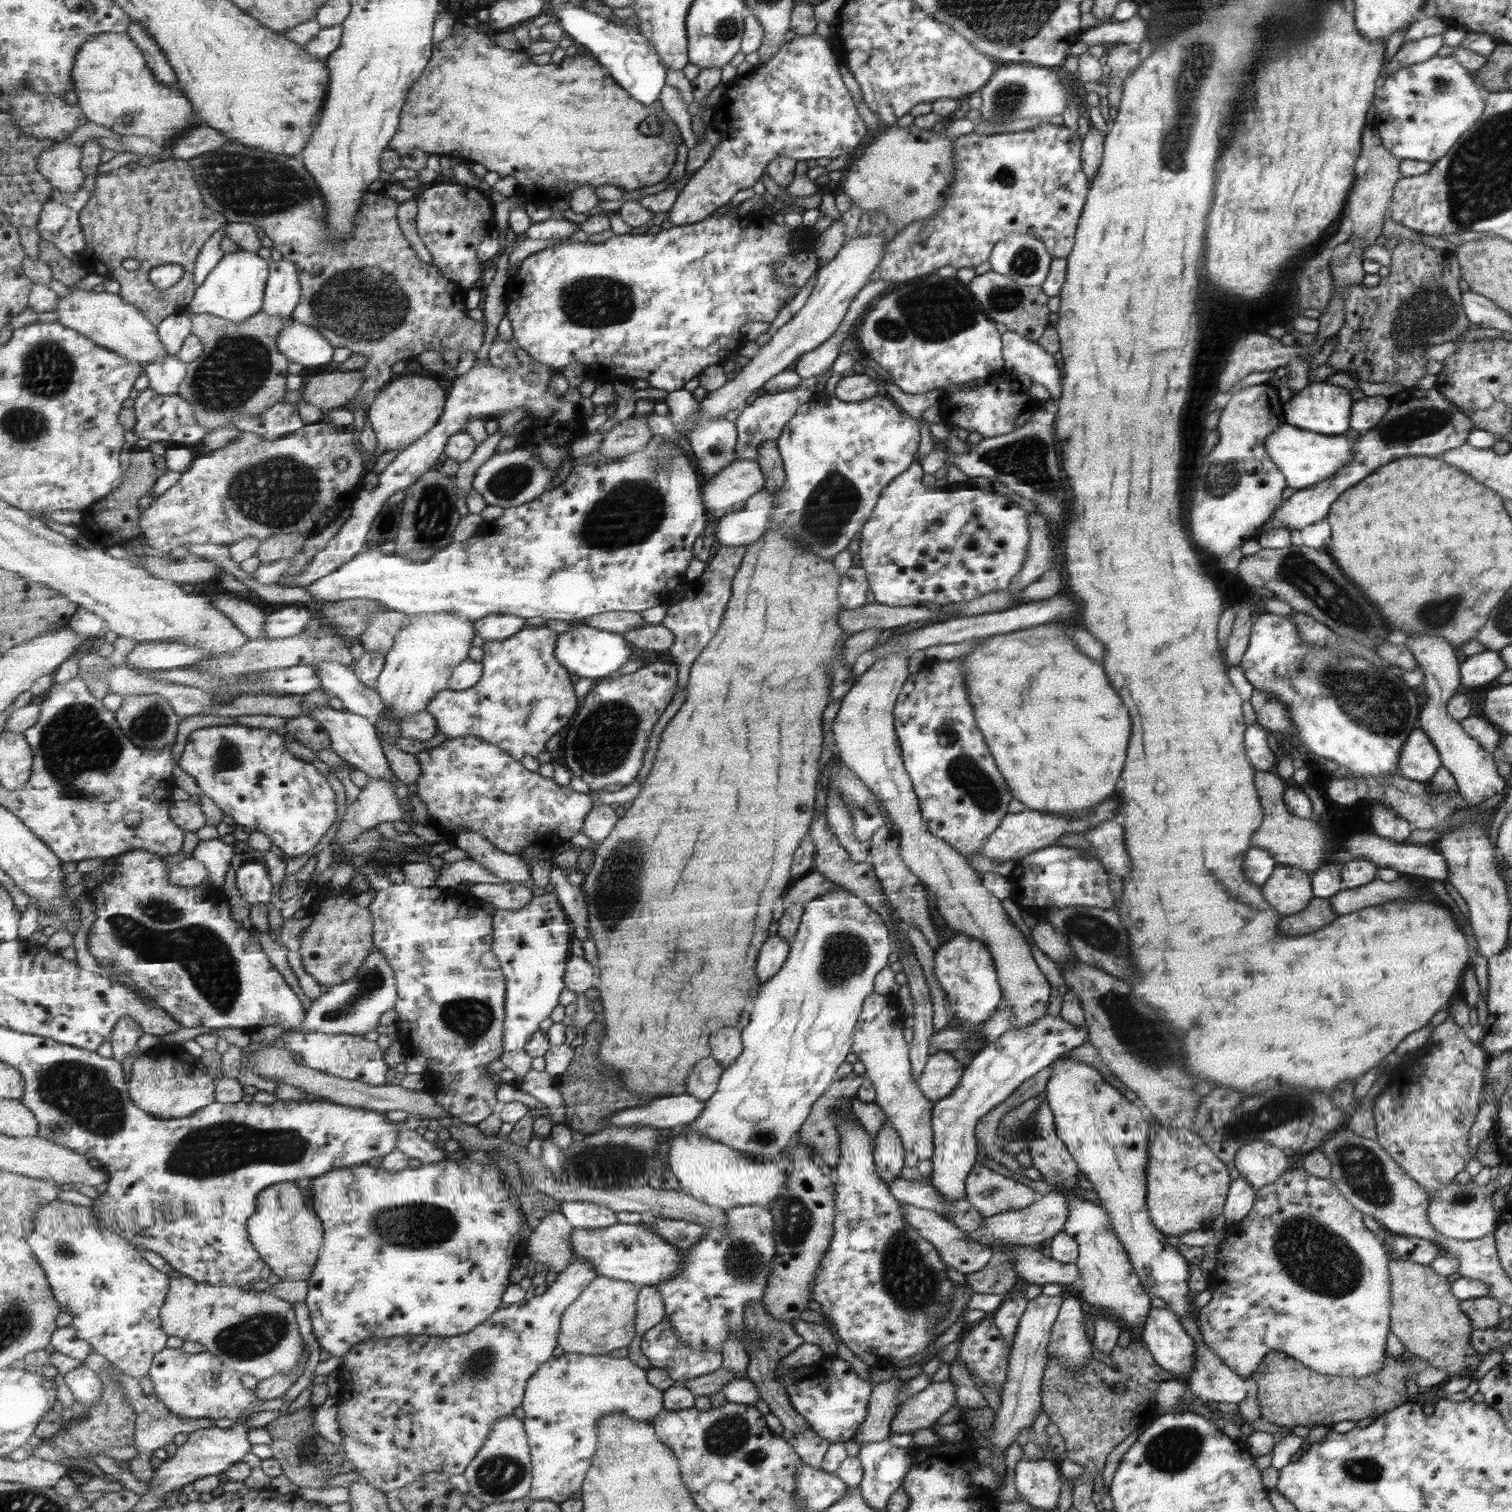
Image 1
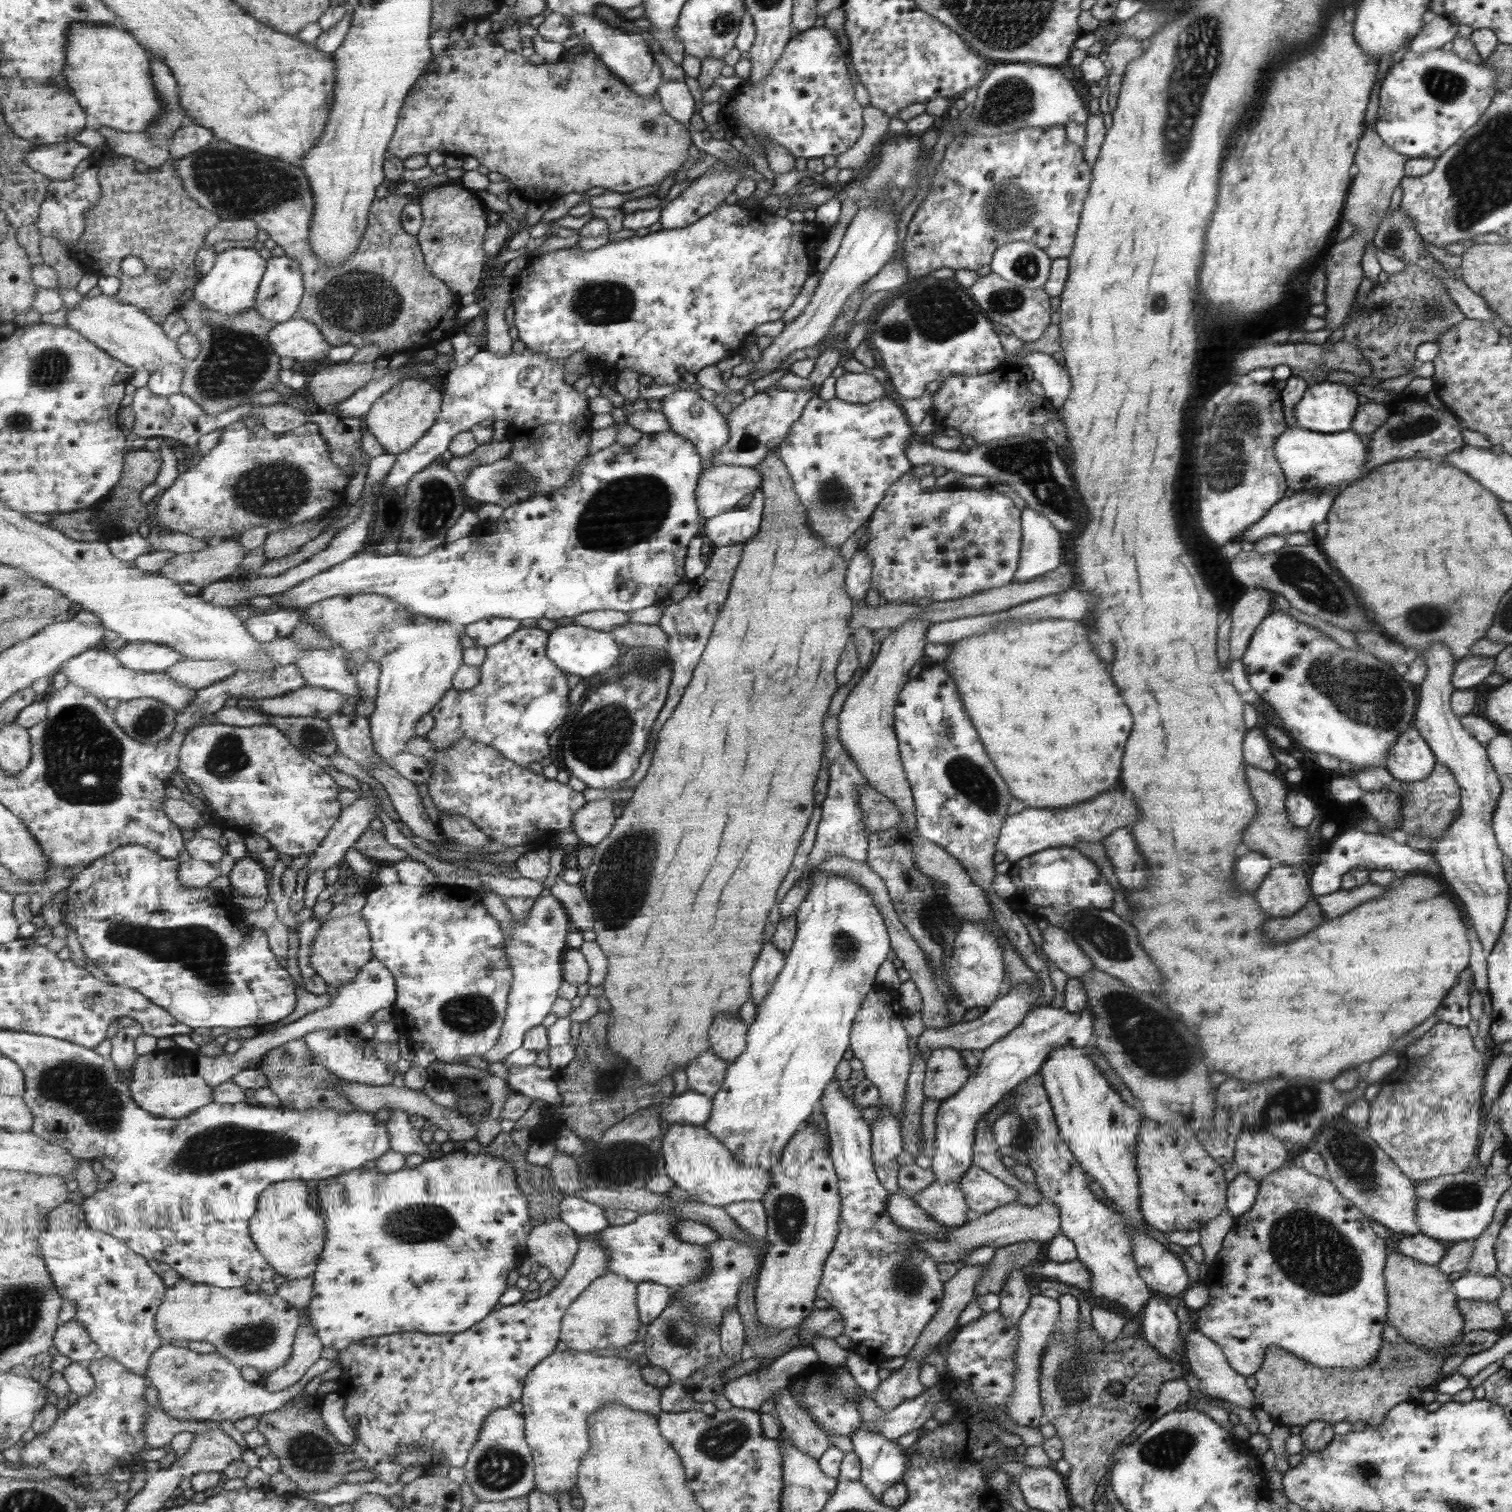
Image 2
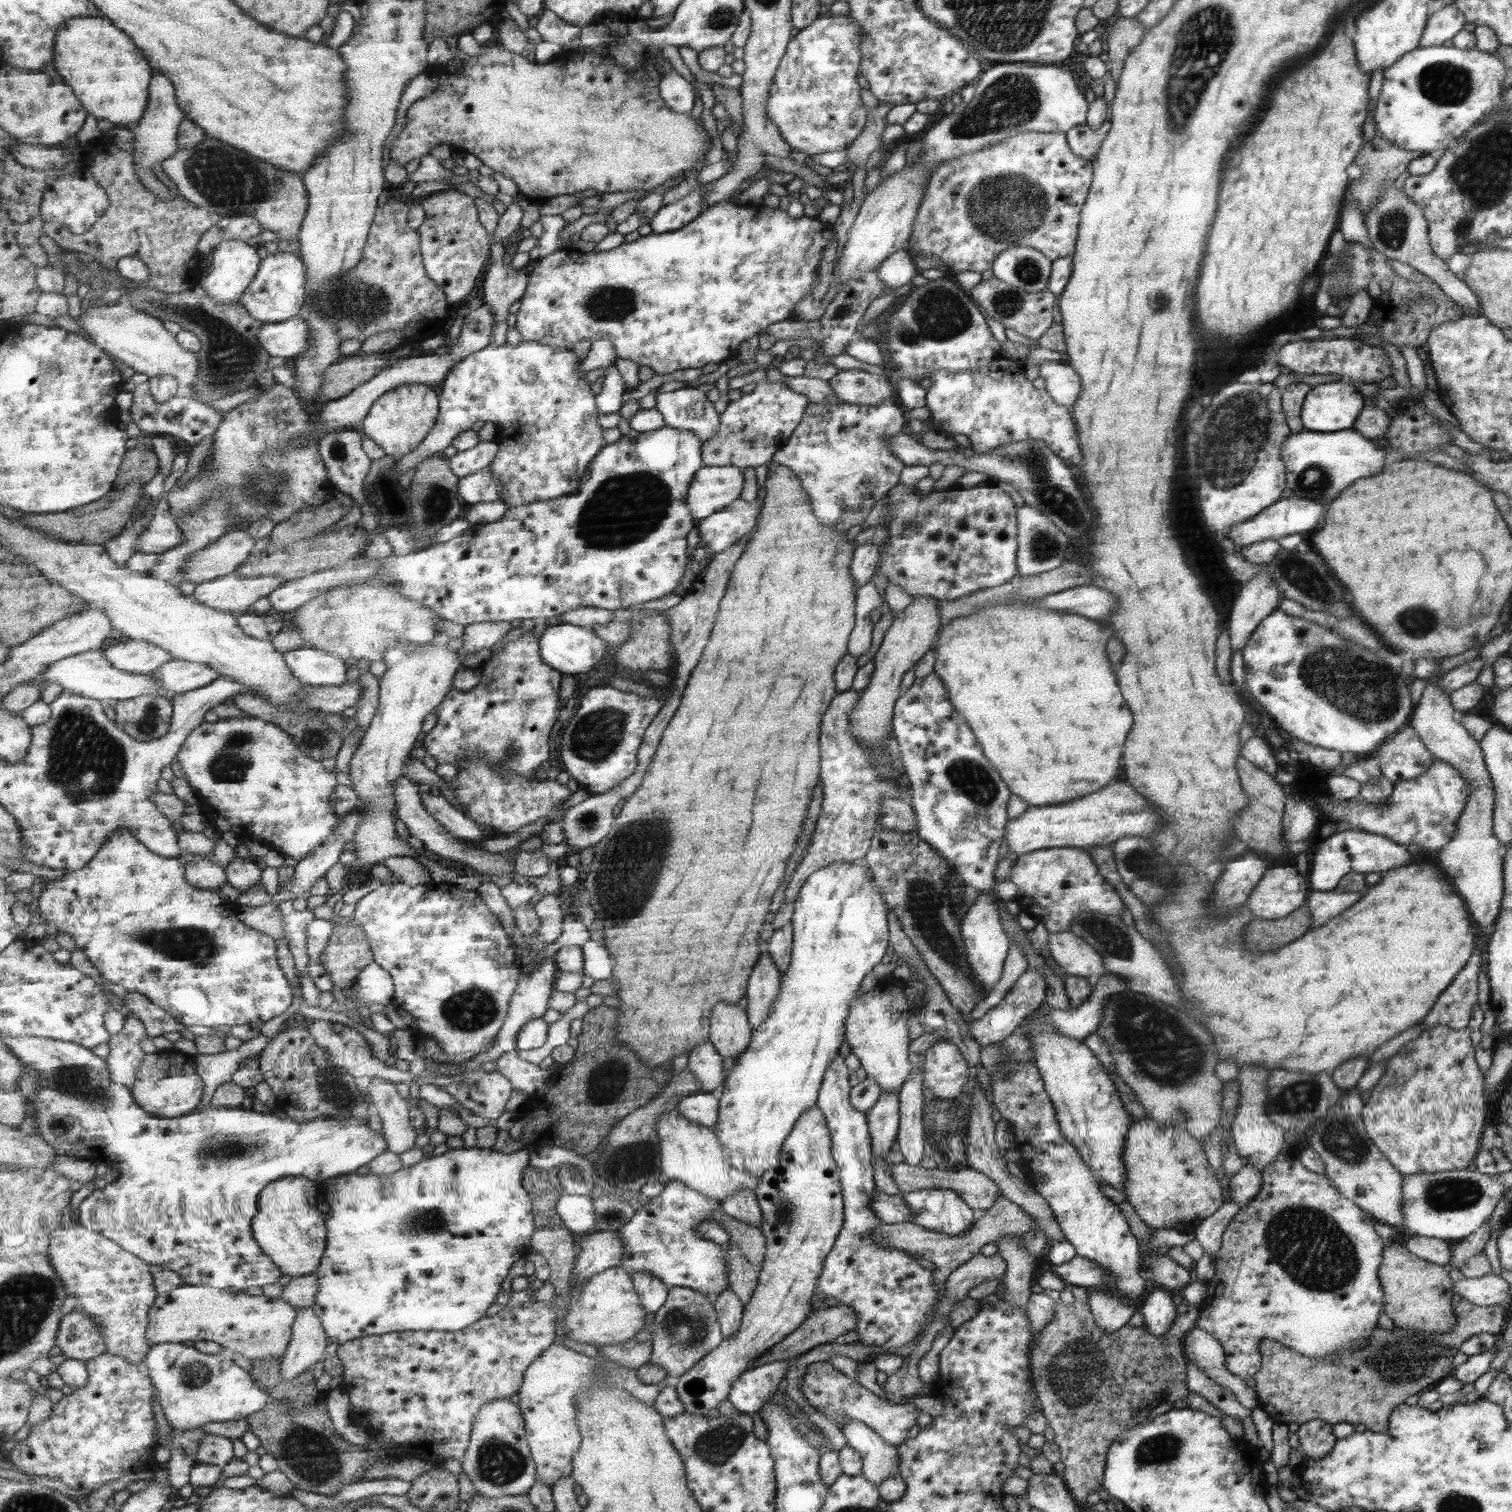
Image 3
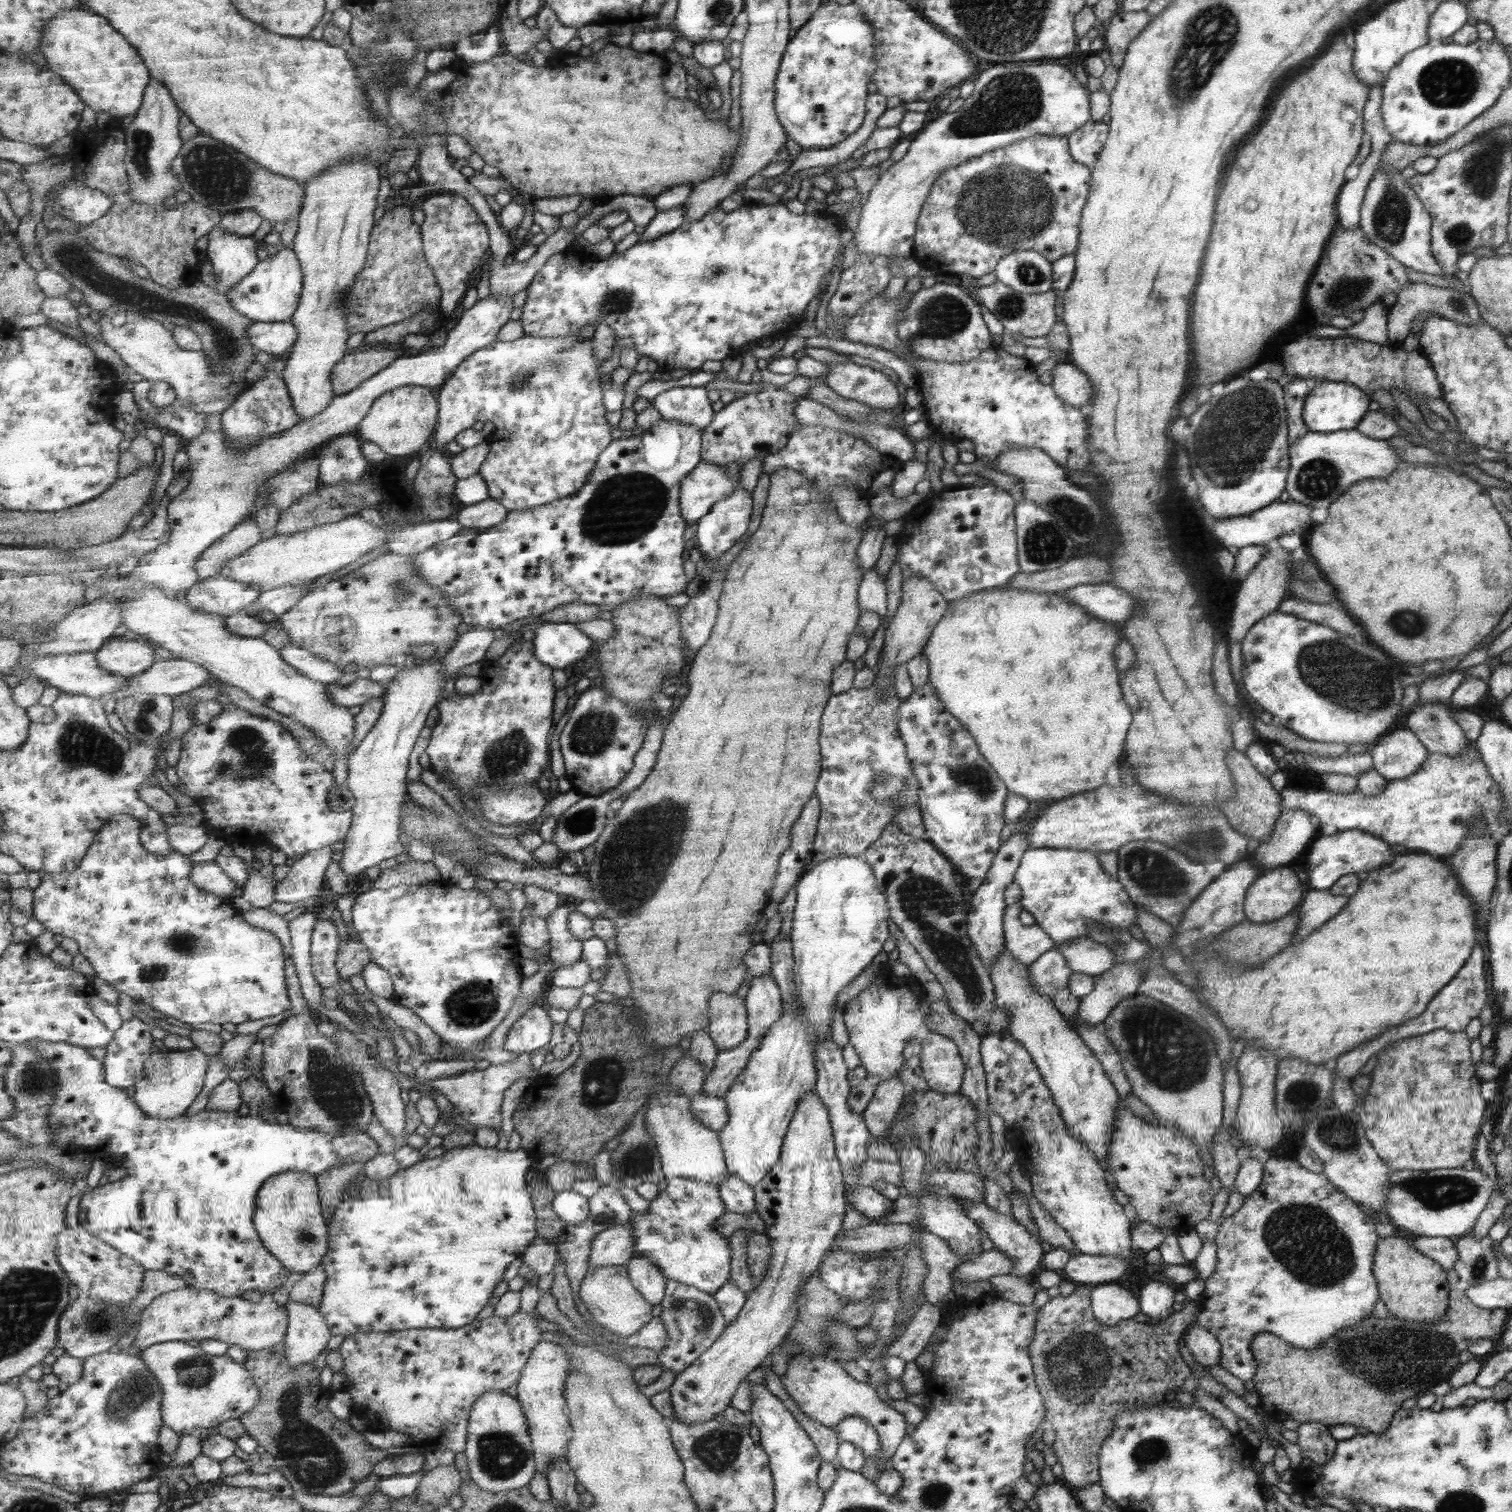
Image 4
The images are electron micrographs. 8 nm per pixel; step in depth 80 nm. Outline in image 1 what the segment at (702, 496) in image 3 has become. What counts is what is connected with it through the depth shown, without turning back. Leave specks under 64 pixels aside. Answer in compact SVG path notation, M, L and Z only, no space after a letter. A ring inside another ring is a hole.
M734 460L723 466L703 481L703 507L707 507L707 516L718 518L729 513L733 504L747 502L761 491L763 483L761 468L753 460Z

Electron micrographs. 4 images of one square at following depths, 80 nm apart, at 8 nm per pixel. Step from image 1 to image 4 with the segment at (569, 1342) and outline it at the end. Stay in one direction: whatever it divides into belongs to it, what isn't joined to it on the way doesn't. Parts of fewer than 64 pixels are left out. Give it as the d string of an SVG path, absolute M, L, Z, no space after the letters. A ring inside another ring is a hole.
M628 1265L591 1267L579 1289L579 1298L593 1314L593 1320L604 1328L612 1339L621 1339L639 1333L651 1319L651 1303L639 1294L630 1277Z

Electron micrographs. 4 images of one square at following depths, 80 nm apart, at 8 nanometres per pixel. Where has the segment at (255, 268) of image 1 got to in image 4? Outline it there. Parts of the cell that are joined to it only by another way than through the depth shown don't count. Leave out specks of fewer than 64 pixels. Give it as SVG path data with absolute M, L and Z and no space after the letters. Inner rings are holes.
M221 224L215 225L210 234L205 237L208 243L207 258L212 262L218 285L215 290L223 294L230 293L235 285L249 276L250 272L259 264L257 258L257 240L255 238L236 235L222 229Z

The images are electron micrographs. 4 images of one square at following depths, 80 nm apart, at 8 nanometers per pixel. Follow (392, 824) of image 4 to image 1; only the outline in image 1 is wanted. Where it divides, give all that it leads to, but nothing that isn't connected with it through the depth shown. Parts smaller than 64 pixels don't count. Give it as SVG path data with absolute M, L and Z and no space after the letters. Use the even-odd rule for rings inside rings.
M419 614L411 618L403 636L399 636L401 640L397 640L397 646L389 651L385 670L376 688L386 706L386 713L376 722L382 740L397 744L402 737L400 718L428 710L434 698L450 688L455 669L468 659L471 642L477 636L474 624L458 614Z

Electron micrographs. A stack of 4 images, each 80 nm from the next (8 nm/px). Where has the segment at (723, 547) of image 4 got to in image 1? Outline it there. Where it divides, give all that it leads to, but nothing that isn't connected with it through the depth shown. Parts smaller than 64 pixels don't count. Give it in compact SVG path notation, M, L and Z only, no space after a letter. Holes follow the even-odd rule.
M821 391L809 399L804 406L799 405L797 407L795 414L785 423L783 431L781 431L780 435L776 438L776 447L786 473L786 482L784 482L781 491L779 491L779 493L773 493L773 495L769 495L765 490L755 493L747 502L743 502L742 510L725 513L721 518L716 520L713 525L713 536L715 536L715 540L717 540L721 546L746 547L748 544L753 544L759 537L763 536L763 534L770 529L771 523L775 523L778 526L778 531L786 537L789 537L792 541L795 541L800 546L800 550L809 550L819 558L831 559L840 550L847 548L849 540L853 538L854 534L860 532L862 526L866 524L867 519L874 510L874 506L879 501L879 494L882 493L886 486L889 485L898 474L910 468L910 466L907 466L907 462L913 463L913 452L916 452L915 442L917 442L917 440L919 440L919 426L915 424L915 420L907 416L907 413L899 412L899 410L887 400L887 397L884 396L883 393L879 397L869 398L861 402L847 402L843 399L831 398L831 394L826 394Z

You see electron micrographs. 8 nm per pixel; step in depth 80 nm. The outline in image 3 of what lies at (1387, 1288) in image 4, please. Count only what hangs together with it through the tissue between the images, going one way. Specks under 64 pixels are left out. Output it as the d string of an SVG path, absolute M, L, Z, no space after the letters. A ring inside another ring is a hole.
M1388 1239L1387 1243L1382 1246L1382 1261L1378 1266L1378 1279L1382 1285L1382 1305L1384 1311L1393 1321L1393 1325L1395 1326L1395 1328L1399 1328L1399 1330L1413 1330L1413 1332L1431 1332L1431 1334L1445 1334L1447 1330L1451 1330L1451 1326L1455 1326L1453 1303L1450 1301L1451 1297L1454 1296L1455 1291L1452 1285L1453 1281L1449 1279L1446 1268L1442 1266L1437 1266L1435 1263L1432 1262L1427 1262L1425 1259L1411 1254L1403 1244L1396 1243L1395 1241Z

